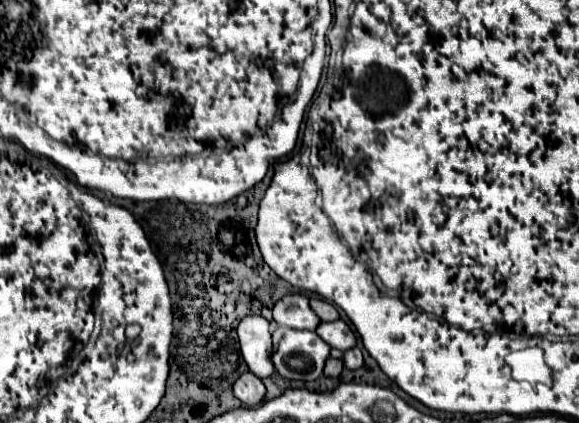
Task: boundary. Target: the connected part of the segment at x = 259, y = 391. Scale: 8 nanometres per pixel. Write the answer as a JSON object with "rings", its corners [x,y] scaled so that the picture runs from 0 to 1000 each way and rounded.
{"rings":[[[421,882],[415,896],[404,905],[404,934],[428,962],[442,962],[453,953],[459,934],[459,915],[453,896],[446,896],[439,882]]]}

